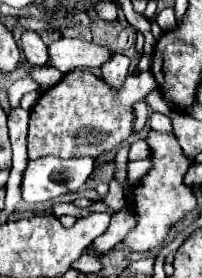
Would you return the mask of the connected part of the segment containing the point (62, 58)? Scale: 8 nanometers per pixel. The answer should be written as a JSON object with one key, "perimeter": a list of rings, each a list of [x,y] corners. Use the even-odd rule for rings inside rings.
{"perimeter":[[[60,38],[48,46],[50,62],[64,74],[76,68],[102,68],[104,62],[112,58],[112,54],[114,52],[108,46],[84,42],[78,38]]]}

